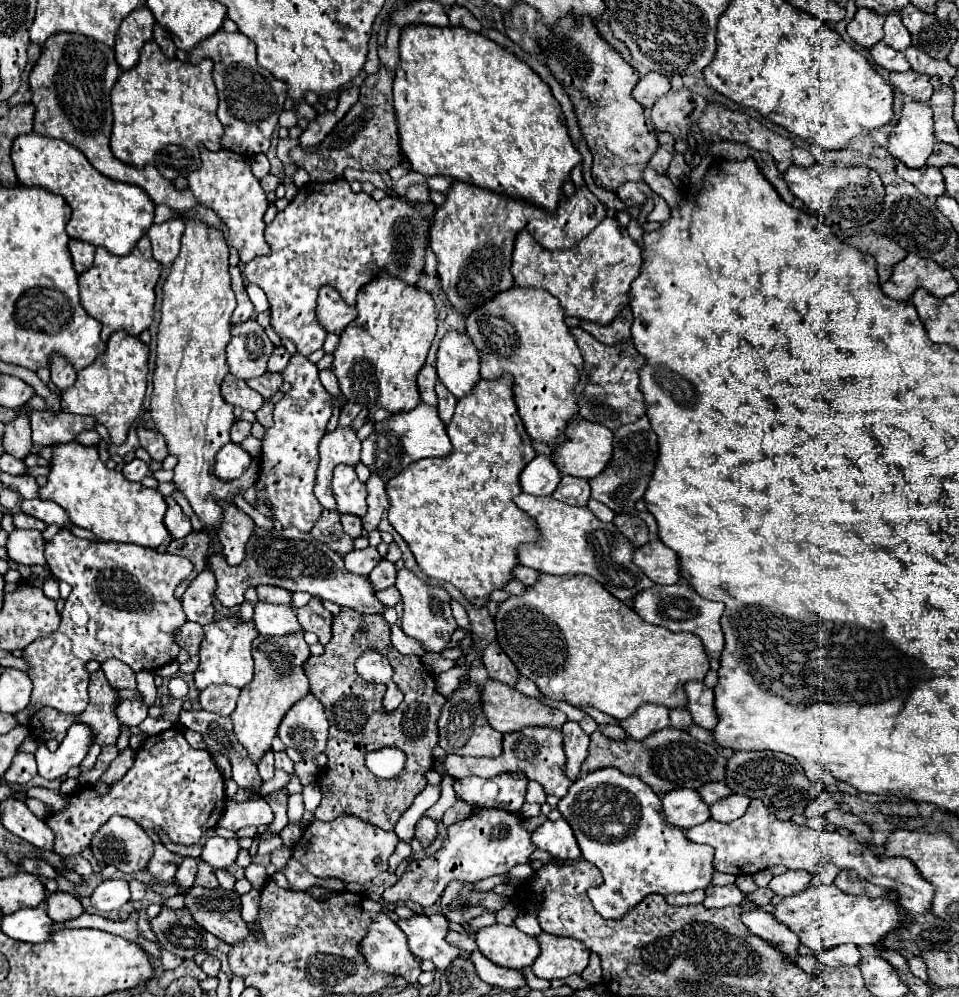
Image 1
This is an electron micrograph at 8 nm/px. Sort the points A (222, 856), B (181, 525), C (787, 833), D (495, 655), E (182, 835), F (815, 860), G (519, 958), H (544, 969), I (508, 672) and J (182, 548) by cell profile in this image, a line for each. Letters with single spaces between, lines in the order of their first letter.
A
B
C F
D I
E
G
H
J

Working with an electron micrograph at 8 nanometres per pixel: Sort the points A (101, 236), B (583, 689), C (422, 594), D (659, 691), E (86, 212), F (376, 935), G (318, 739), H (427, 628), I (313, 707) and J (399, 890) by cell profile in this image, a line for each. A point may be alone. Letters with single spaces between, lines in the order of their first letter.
A E
B D
C H
F
G I
J

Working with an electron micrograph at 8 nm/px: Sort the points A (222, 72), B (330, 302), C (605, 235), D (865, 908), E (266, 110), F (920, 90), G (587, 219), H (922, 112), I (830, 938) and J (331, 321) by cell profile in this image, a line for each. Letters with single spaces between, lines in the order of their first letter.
A E
B J
C
D I
F
G
H

